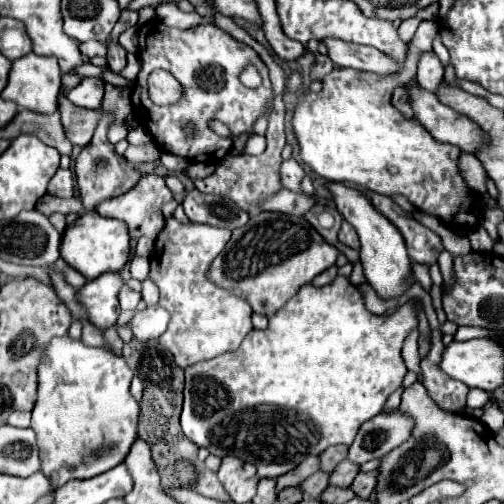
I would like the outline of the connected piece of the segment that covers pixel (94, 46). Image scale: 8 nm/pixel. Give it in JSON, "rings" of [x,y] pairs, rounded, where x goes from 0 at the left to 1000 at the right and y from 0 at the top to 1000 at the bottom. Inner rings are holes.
{"rings":[[[181,79],[181,83],[165,83],[161,87],[161,103],[169,111],[177,111],[177,115],[185,115],[185,111],[208,111],[212,107],[212,91],[192,83],[192,79]]]}

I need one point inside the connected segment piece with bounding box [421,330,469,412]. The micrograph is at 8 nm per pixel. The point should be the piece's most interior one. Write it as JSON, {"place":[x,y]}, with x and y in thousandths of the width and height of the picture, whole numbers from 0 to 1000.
{"place":[893,784]}

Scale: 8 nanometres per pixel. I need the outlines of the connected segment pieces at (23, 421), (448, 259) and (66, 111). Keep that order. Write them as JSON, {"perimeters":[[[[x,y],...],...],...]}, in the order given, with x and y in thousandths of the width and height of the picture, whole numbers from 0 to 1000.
{"perimeters":[[[[26,817],[18,825],[18,841],[34,849],[58,849],[62,841],[62,817]]],[[[883,496],[883,500],[875,504],[875,512],[867,516],[867,524],[871,524],[875,544],[879,544],[879,552],[883,552],[883,563],[895,567],[895,563],[899,563],[899,508]]],[[[125,171],[117,181],[115,216],[133,274],[153,290],[173,290],[185,262],[188,262],[188,254],[192,254],[192,238],[200,234],[200,218],[153,214],[145,202],[137,202],[127,192]]]]}

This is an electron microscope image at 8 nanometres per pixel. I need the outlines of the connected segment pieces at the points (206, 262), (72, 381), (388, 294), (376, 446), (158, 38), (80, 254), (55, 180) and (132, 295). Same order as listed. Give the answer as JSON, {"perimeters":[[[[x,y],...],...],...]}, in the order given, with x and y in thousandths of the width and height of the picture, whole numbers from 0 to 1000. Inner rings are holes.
{"perimeters":[[[[339,433],[327,440],[327,452],[308,476],[296,556],[304,556],[315,571],[315,603],[339,623],[335,647],[315,667],[315,679],[343,702],[347,722],[359,730],[466,694],[490,659],[502,655],[502,615],[494,603],[407,552],[411,532],[446,492],[454,472],[458,456],[450,452],[427,452],[411,444],[359,444]]],[[[137,667],[97,679],[77,726],[77,786],[65,810],[62,849],[73,857],[73,881],[81,881],[81,937],[97,944],[105,968],[145,948],[169,952],[196,944],[248,913],[272,869],[276,833],[276,802],[256,778],[260,754],[264,738],[252,718],[208,690],[177,690],[161,675]]],[[[653,361],[649,373],[653,373],[661,401],[665,401],[669,417],[677,421],[677,429],[712,464],[712,476],[716,476],[716,500],[712,504],[716,504],[724,552],[732,556],[732,563],[748,575],[748,583],[760,595],[792,591],[812,571],[808,548],[815,544],[815,512],[808,508],[808,492],[800,484],[796,460],[788,460],[788,452],[780,444],[772,444],[772,437],[764,437],[764,429],[744,421],[744,413],[740,413],[740,405],[732,405],[724,381],[712,377],[708,369],[685,369],[673,361]]],[[[756,817],[744,829],[728,833],[708,857],[704,877],[692,885],[692,913],[720,921],[740,909],[764,905],[764,897],[800,881],[819,857],[819,837],[812,825],[796,825],[796,817]]],[[[308,36],[276,60],[276,115],[284,135],[272,151],[272,167],[260,187],[268,242],[296,258],[296,266],[319,298],[363,310],[375,321],[435,325],[438,313],[446,313],[446,306],[458,302],[462,270],[498,266],[502,246],[510,242],[510,234],[530,226],[530,206],[542,194],[534,139],[514,115],[514,107],[498,91],[466,79],[458,67],[431,56],[427,48],[355,60],[327,52],[319,40]],[[494,127],[506,131],[522,155],[514,175],[490,175],[474,163],[474,147]],[[312,135],[339,143],[359,167],[363,187],[355,202],[312,210],[292,190],[292,151]],[[419,234],[446,242],[458,258],[458,270],[431,270],[411,250]],[[371,246],[387,254],[383,266],[367,262]]],[[[192,421],[161,425],[145,444],[137,444],[121,468],[125,516],[161,540],[173,556],[188,556],[208,540],[236,540],[256,516],[256,464],[240,437],[196,429]]],[[[117,333],[117,337],[109,341],[109,349],[97,357],[93,385],[117,389],[117,393],[141,393],[141,389],[145,389],[145,353],[141,353],[141,337]]],[[[244,563],[244,571],[240,571],[240,579],[236,579],[232,591],[236,591],[240,615],[268,615],[272,603],[276,603],[276,595],[280,595],[280,583],[264,579],[252,563]]]]}

